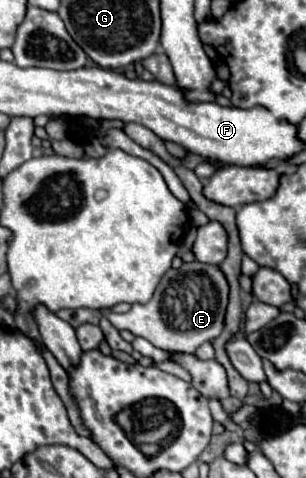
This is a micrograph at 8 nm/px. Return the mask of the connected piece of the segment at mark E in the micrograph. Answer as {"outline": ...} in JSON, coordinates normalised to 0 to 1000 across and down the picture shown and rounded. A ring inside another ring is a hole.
{"outline":[[[634,546],[601,550],[588,563],[556,563],[484,634],[438,634],[418,655],[373,655],[359,646],[333,646],[333,659],[379,688],[418,688],[536,734],[627,738],[660,718],[693,713],[719,701],[739,634],[745,592],[732,571],[706,554],[667,554]]]}

